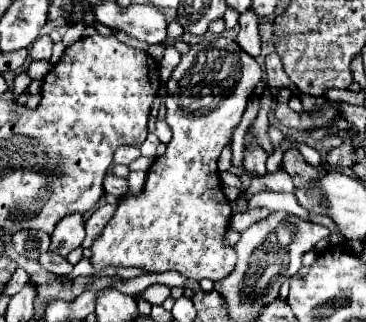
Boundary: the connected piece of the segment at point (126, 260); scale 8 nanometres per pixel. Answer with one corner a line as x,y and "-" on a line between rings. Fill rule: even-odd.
220,36
218,42
212,44
194,44
190,52
182,56
180,64
166,84
166,122
172,130
172,140
166,144
164,156
156,158
150,166
142,194
124,198
124,202
118,204
112,220
106,224
100,238
90,248
90,261
95,268
142,268
150,274
176,270
184,278
196,282
202,278
210,278
212,282
222,280
236,268
234,246
226,244
226,230
230,226
232,208
224,196
216,164
222,148
230,142
232,132
240,124
248,98
252,96
252,90
256,88
260,78
262,68
258,66
258,62
242,52
242,48
234,40
228,40
224,36

